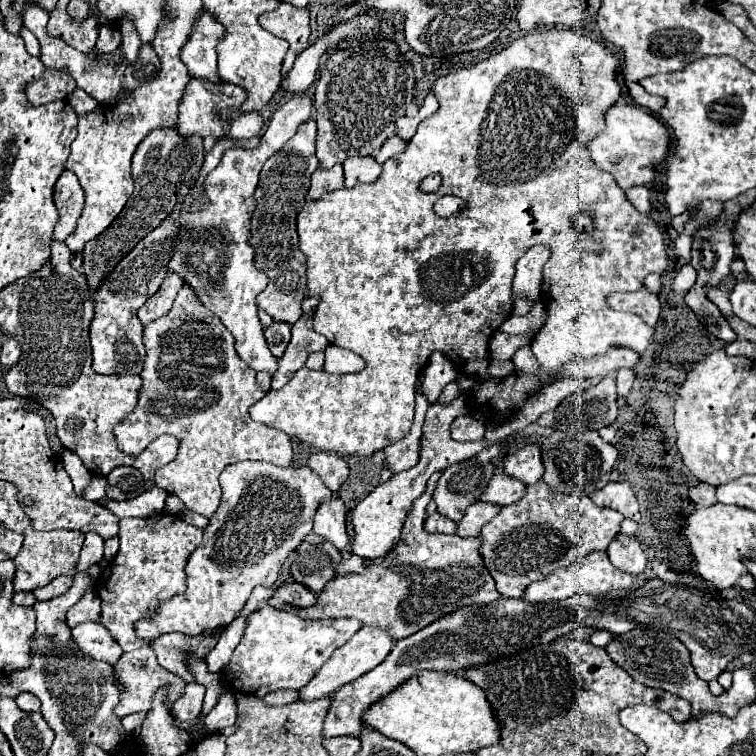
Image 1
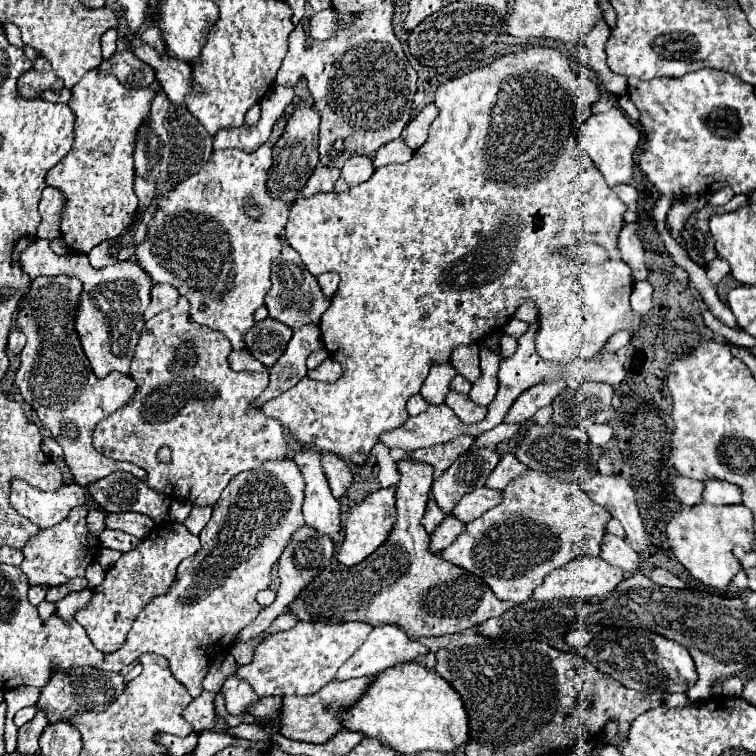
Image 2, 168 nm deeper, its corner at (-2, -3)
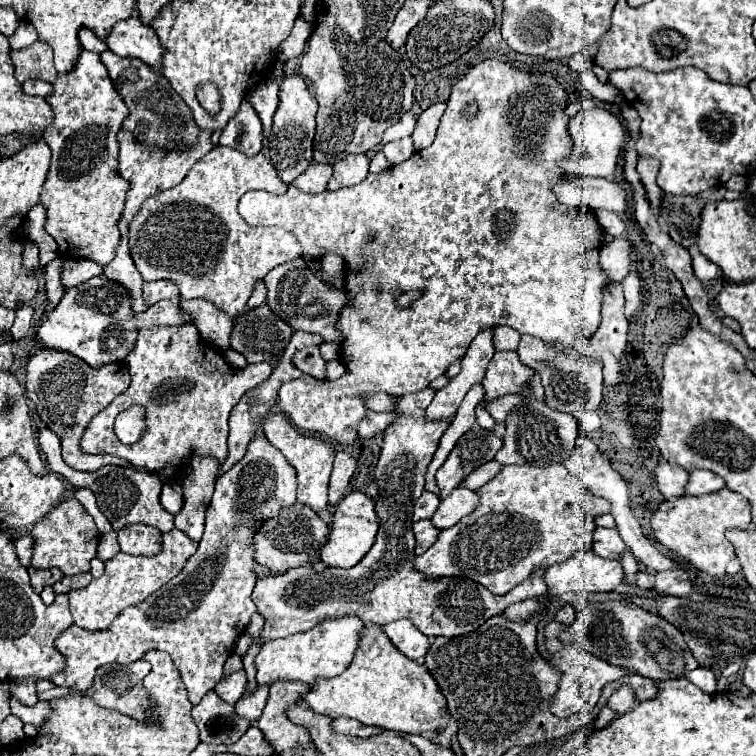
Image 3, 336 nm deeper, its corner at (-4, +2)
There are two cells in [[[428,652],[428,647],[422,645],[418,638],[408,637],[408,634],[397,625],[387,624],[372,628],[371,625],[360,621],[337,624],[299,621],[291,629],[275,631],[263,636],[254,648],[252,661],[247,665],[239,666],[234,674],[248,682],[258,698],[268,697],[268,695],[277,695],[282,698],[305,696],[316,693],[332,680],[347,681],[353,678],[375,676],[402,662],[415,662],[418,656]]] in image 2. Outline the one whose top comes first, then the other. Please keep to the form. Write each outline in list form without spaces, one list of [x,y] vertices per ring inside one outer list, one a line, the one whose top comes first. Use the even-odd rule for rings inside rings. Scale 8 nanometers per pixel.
[[[299,621],[291,629],[263,636],[254,648],[252,661],[239,666],[234,674],[248,682],[258,698],[312,695],[334,680],[341,665],[371,632],[371,625],[360,621],[337,624]]]
[[[397,625],[376,626],[372,628],[372,632],[361,643],[357,651],[341,665],[333,681],[347,681],[353,678],[375,676],[402,662],[415,662],[418,656],[428,654],[428,652],[428,647],[422,645],[418,638],[408,637],[408,634],[404,633],[403,629],[400,629]]]

